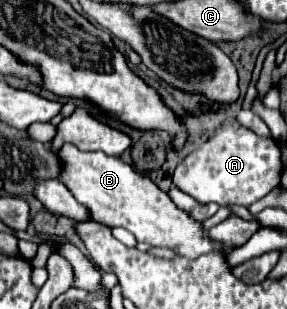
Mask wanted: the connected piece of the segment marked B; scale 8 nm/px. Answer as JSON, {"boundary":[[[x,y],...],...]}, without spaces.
{"boundary":[[[63,145],[59,151],[59,159],[65,165],[63,177],[59,181],[73,193],[73,197],[89,207],[91,219],[103,223],[107,227],[125,227],[135,235],[139,243],[147,243],[151,247],[167,247],[173,249],[179,257],[195,259],[197,255],[219,251],[231,253],[233,247],[221,241],[209,239],[209,231],[201,221],[195,221],[187,211],[179,209],[165,191],[161,191],[147,175],[139,173],[135,167],[123,163],[119,157],[103,155],[101,151],[83,153],[75,145]]]}

